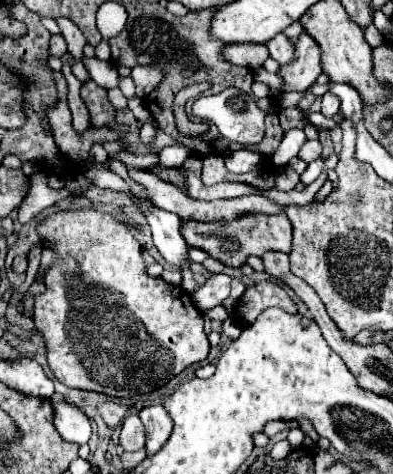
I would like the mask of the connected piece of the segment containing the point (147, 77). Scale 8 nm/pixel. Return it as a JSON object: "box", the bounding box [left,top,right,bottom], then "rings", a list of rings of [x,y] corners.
{"box":[130,67,160,97],"rings":[[[134,67],[130,77],[134,79],[134,85],[136,85],[136,95],[138,97],[146,97],[154,87],[156,83],[160,83],[160,71],[154,71],[154,67]]]}

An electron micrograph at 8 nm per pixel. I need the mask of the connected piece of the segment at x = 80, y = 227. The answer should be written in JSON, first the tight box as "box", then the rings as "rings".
{"box":[34,209,210,397],"rings":[[[72,209],[70,211],[58,211],[58,213],[52,213],[46,217],[46,221],[38,227],[38,235],[44,241],[48,241],[48,247],[58,255],[56,265],[52,265],[50,271],[46,273],[46,293],[34,297],[34,303],[36,303],[34,305],[34,325],[44,335],[46,349],[48,349],[48,365],[50,365],[50,369],[58,381],[62,381],[68,387],[76,387],[76,389],[100,391],[100,393],[106,393],[110,397],[134,397],[134,395],[150,393],[158,387],[166,385],[170,379],[174,379],[178,373],[182,373],[188,365],[204,361],[208,357],[210,343],[208,343],[208,337],[204,333],[204,315],[194,307],[190,295],[182,287],[168,285],[162,279],[152,279],[146,273],[146,261],[142,257],[140,243],[114,217],[102,215],[98,211],[72,211]]]}

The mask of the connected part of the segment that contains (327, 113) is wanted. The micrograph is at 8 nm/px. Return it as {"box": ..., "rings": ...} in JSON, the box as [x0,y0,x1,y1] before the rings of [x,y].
{"box":[322,93,338,119],"rings":[[[326,93],[324,97],[322,97],[322,115],[324,117],[328,117],[328,119],[332,119],[336,113],[338,113],[338,99],[332,95],[332,93]]]}

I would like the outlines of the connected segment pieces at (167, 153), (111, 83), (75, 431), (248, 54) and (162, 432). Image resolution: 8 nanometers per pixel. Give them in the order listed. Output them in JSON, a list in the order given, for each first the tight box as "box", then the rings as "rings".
[{"box":[158,145,190,167],"rings":[[[170,145],[158,153],[160,163],[164,167],[182,167],[182,163],[188,159],[188,155],[190,155],[190,151],[184,145]]]},{"box":[84,59,118,89],"rings":[[[84,59],[84,65],[92,77],[92,81],[96,81],[100,87],[106,87],[106,89],[114,89],[118,87],[118,71],[116,71],[116,65],[112,61],[100,61],[100,59]]]},{"box":[54,403,92,445],"rings":[[[54,403],[54,425],[62,439],[84,445],[90,441],[92,427],[88,417],[70,403]]]},{"box":[224,43,270,69],"rings":[[[236,43],[230,49],[224,49],[228,59],[234,59],[236,65],[246,65],[250,69],[260,69],[262,63],[270,57],[262,43]]]},{"box":[140,403,172,457],"rings":[[[160,403],[144,407],[140,411],[140,419],[142,419],[144,429],[146,429],[146,455],[154,457],[156,451],[162,449],[162,445],[170,437],[172,419]]]}]

